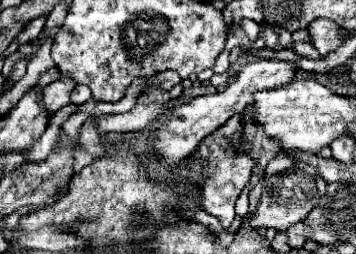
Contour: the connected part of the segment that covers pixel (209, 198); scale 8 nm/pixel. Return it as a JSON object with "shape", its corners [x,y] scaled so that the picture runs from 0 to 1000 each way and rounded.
{"shape":[[[657,449],[652,465],[640,465],[640,480],[629,496],[618,496],[596,535],[584,535],[573,551],[573,567],[562,567],[556,598],[545,598],[539,614],[584,614],[584,661],[596,661],[596,685],[584,709],[573,709],[573,740],[567,740],[567,811],[579,835],[590,835],[596,850],[607,850],[624,890],[640,906],[652,866],[657,866],[657,795],[674,772],[680,740],[691,732],[691,717],[702,709],[702,685],[725,638],[725,622],[691,591],[691,598],[663,598],[657,567],[640,567],[640,551],[663,528],[663,520],[685,520],[685,488],[680,488],[680,457]]]}

